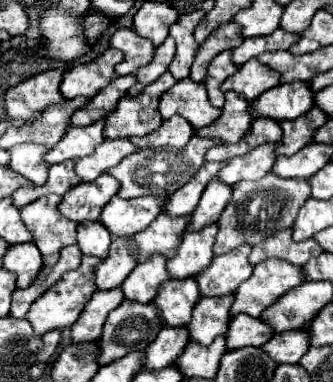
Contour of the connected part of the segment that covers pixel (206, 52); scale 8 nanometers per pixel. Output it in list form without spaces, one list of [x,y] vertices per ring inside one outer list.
[[[226,23],[220,25],[220,29],[216,29],[200,47],[198,53],[194,57],[192,69],[190,69],[190,79],[192,81],[202,81],[208,61],[212,61],[212,57],[216,57],[216,53],[226,51],[226,49],[234,49],[236,45],[240,45],[240,41],[244,41],[240,37],[240,29],[236,29],[236,23]]]

